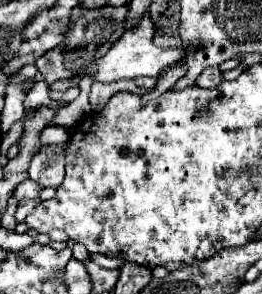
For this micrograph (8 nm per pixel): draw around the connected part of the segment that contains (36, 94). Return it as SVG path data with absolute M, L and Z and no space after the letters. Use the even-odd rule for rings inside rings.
M40 81L35 84L32 90L27 94L24 101L25 110L36 108L40 105L50 106L52 108L60 108L65 104L59 104L59 102L53 102L46 91L45 82ZM27 104L27 106L25 106Z

